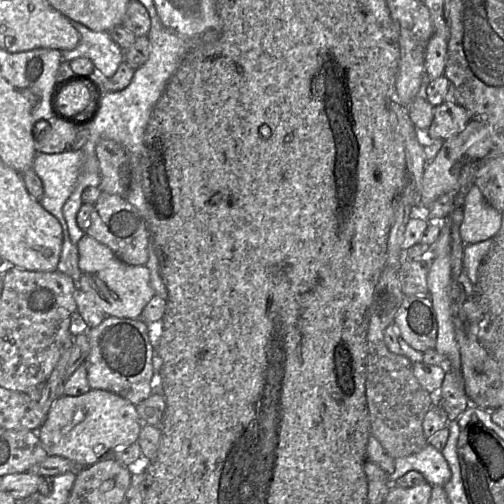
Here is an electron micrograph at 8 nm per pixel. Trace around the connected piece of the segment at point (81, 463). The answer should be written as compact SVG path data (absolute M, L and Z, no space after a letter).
M90 389L79 396L59 396L51 404L37 435L48 456L62 456L81 468L91 466L101 459L113 459L116 449L137 443L142 424L134 404L110 391Z

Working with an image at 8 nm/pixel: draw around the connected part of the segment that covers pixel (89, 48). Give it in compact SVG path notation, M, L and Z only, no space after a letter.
M70 22L81 39L75 49L61 51L63 60L70 62L76 58L90 59L97 70L111 78L124 61L123 49L111 38L109 32L95 32L78 22Z

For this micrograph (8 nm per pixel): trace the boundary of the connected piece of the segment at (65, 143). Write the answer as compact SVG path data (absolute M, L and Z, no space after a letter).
M52 118L40 121L33 129L37 153L61 153L71 148L78 129L72 125Z

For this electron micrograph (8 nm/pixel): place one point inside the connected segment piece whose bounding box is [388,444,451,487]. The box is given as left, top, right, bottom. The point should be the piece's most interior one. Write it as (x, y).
(430, 462)

